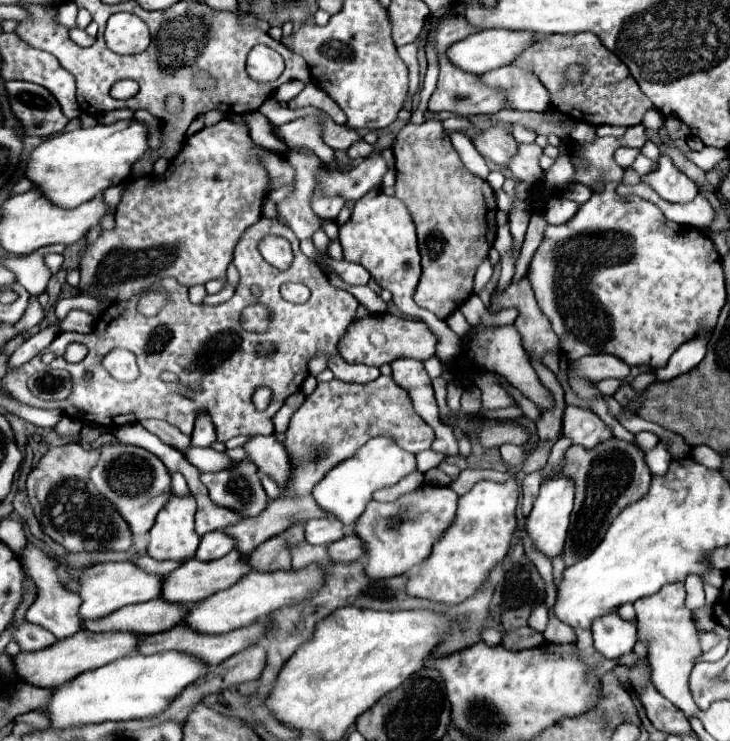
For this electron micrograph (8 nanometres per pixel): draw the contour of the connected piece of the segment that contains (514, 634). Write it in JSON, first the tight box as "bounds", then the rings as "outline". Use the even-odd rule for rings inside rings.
{"bounds":[503,627,545,651],"outline":[[[521,627],[521,629],[513,629],[507,631],[503,645],[507,645],[507,649],[511,651],[521,651],[521,649],[531,649],[545,643],[543,633],[531,629],[531,627]]]}

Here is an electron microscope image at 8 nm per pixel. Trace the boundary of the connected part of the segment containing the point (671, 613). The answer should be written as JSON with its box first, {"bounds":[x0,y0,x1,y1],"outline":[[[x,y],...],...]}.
{"bounds":[635,583,703,719],"outline":[[[669,583],[655,595],[635,601],[639,639],[649,643],[649,665],[653,671],[653,685],[667,697],[675,707],[679,707],[687,719],[697,717],[699,709],[691,697],[689,675],[695,661],[703,655],[697,639],[695,625],[691,621],[691,611],[685,609],[685,587],[683,583]]]}

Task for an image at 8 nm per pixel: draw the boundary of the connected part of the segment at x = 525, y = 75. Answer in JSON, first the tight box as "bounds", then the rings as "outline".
{"bounds":[483,65,549,111],"outline":[[[505,65],[485,73],[483,81],[491,87],[507,91],[507,101],[511,109],[519,111],[549,109],[549,91],[527,69],[521,69],[517,65]]]}

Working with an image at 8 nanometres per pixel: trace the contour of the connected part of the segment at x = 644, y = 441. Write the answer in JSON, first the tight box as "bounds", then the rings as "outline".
{"bounds":[635,431,659,451],"outline":[[[651,431],[637,433],[637,435],[635,435],[635,439],[637,439],[637,443],[641,445],[641,449],[643,449],[643,451],[651,451],[651,447],[655,447],[655,445],[659,443],[659,437],[657,437],[655,433],[651,433]]]}

